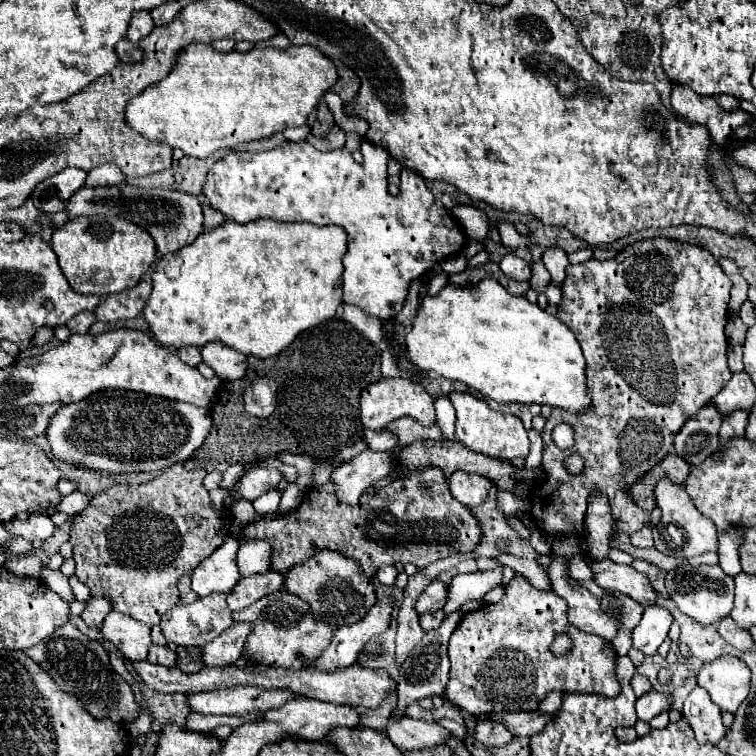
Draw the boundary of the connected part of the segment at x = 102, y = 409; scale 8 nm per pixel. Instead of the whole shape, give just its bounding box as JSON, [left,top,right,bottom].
[46,390,210,474]

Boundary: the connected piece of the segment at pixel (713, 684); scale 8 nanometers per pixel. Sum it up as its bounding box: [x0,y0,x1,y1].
[696,656,750,714]

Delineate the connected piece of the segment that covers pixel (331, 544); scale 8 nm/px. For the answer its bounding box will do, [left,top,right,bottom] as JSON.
[244,468,482,576]

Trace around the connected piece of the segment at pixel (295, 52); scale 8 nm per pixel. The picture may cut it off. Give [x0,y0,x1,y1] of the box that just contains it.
[126,44,338,158]

